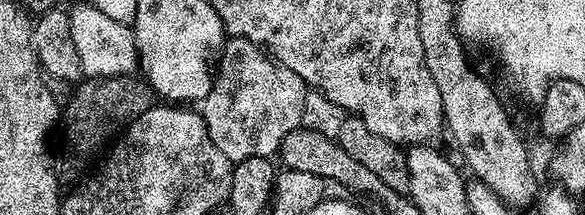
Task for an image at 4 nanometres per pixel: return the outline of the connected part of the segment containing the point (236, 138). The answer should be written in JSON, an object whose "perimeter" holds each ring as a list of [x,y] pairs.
{"perimeter":[[[229,37],[221,48],[214,67],[210,92],[202,99],[206,132],[210,132],[210,140],[214,140],[218,152],[222,152],[222,156],[226,156],[234,164],[250,156],[272,158],[279,155],[282,140],[290,132],[301,127],[304,121],[304,101],[308,92],[309,87],[305,86],[298,72],[290,72],[290,68],[277,62],[271,54],[261,50],[250,40]]]}

